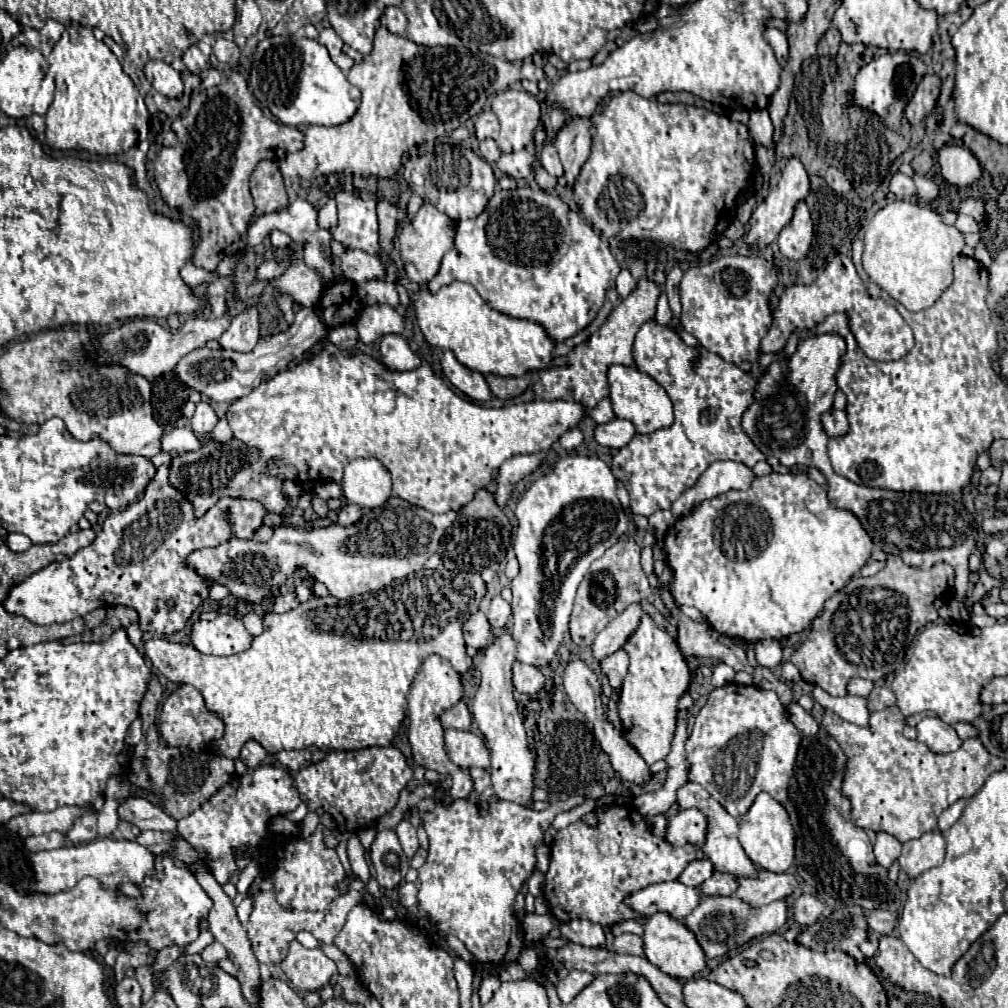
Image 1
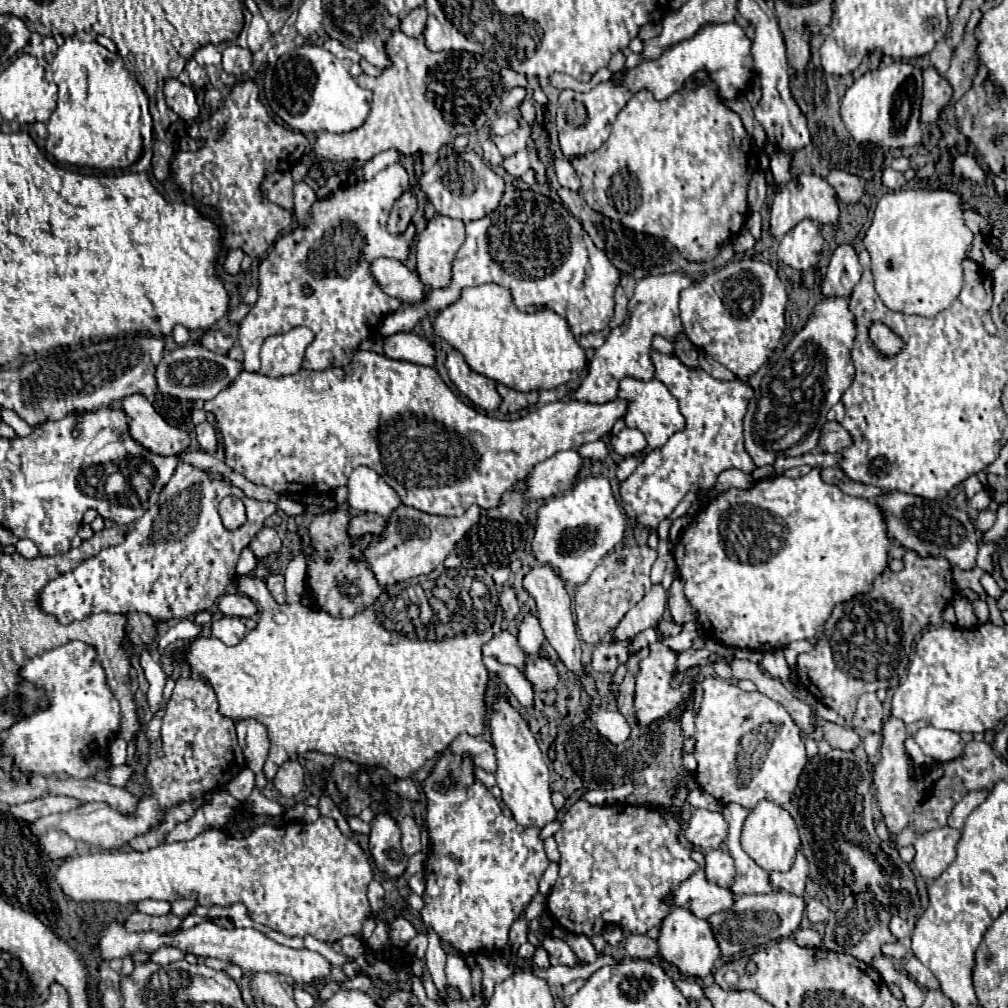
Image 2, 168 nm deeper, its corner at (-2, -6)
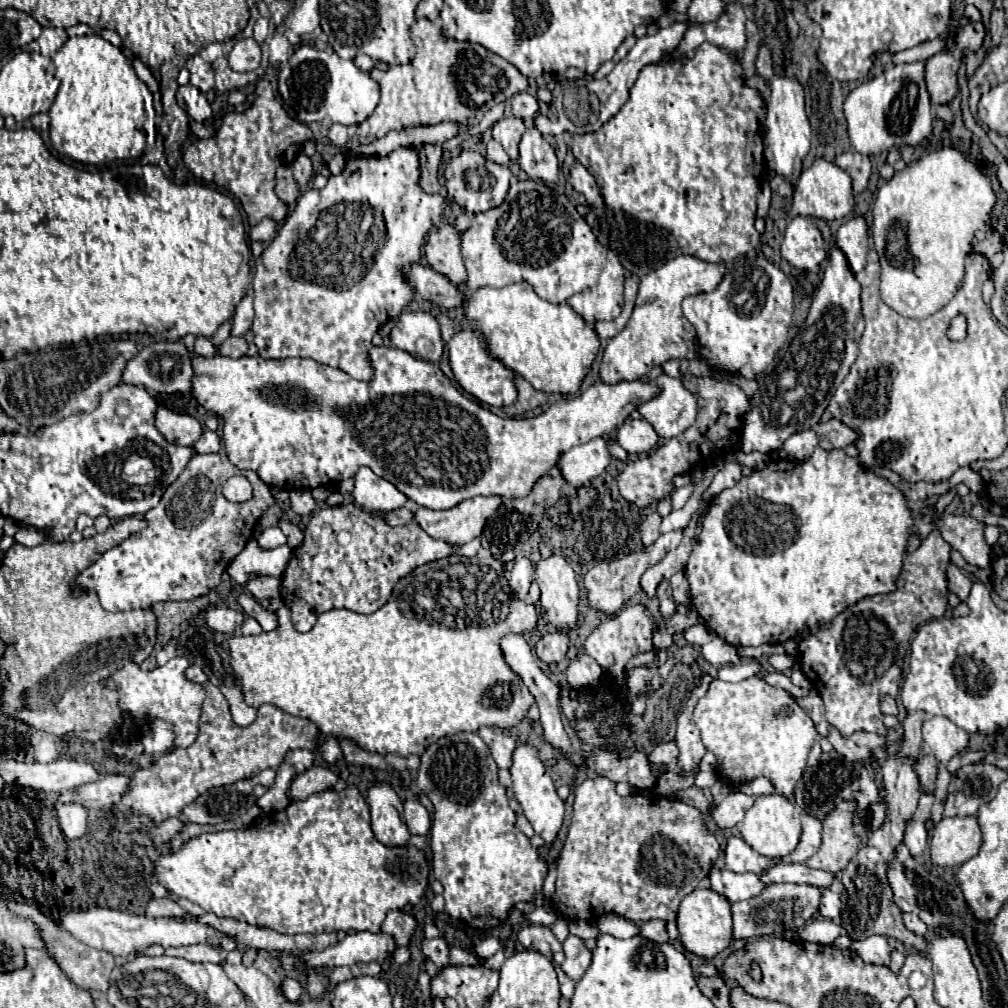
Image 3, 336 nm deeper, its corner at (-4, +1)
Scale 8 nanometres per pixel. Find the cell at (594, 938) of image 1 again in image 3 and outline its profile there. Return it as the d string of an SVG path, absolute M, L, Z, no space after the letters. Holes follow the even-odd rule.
M568 936L568 940L564 942L564 954L566 954L566 960L560 968L566 972L566 976L570 976L574 982L578 982L584 976L584 972L588 970L588 964L592 962L592 954L584 946L582 938L578 938L578 936Z

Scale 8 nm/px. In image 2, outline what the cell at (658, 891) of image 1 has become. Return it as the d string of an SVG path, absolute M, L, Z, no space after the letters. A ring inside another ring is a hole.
M700 869L690 879L670 891L668 903L692 911L698 919L706 919L714 913L726 911L734 903L734 895L726 887L708 883L704 871Z

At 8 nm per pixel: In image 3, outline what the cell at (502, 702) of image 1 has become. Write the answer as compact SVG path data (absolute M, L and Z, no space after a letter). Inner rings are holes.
M520 744L514 752L510 772L512 772L512 782L514 782L512 790L524 808L524 816L532 824L534 832L544 838L544 844L552 846L556 842L556 836L558 836L562 822L564 822L564 802L558 798L554 782L552 782L550 774L546 772L542 760L538 758L538 750L530 744Z

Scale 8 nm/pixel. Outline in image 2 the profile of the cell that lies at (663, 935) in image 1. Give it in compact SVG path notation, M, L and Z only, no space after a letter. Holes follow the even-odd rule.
M676 907L672 909L662 925L660 925L660 935L658 935L658 955L672 963L674 967L678 967L678 971L686 977L706 977L708 973L712 973L714 963L720 959L720 951L718 951L718 943L710 931L710 925L706 919L698 919L694 917L690 911Z

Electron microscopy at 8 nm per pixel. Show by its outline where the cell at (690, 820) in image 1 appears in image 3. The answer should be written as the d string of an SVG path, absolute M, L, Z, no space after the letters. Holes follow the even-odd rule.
M730 792L718 806L712 806L712 818L720 828L738 826L746 814L746 810L754 804L758 796L748 796L744 792Z

